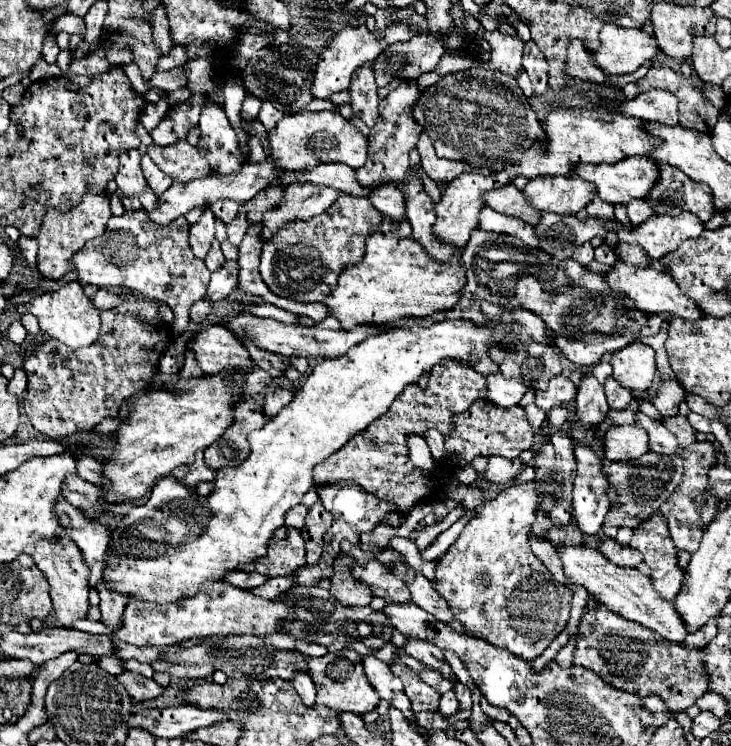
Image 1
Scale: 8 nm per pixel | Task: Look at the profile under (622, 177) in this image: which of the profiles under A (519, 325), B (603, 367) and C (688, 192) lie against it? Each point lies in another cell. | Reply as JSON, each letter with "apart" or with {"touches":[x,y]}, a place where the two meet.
{"A":"apart","B":"apart","C":{"touches":[656,182]}}

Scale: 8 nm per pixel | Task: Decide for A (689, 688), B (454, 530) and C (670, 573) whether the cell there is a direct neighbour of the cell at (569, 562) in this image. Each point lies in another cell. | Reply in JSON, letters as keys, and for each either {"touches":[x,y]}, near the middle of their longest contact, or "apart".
{"A":{"touches":[639,624]},"B":"apart","C":{"touches":[658,592]}}

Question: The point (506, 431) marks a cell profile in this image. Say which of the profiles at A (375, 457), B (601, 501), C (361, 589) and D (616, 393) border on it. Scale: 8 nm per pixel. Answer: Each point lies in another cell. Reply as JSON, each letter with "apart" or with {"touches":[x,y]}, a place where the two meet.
{"A":{"touches":[453,424]},"B":"apart","C":"apart","D":"apart"}

